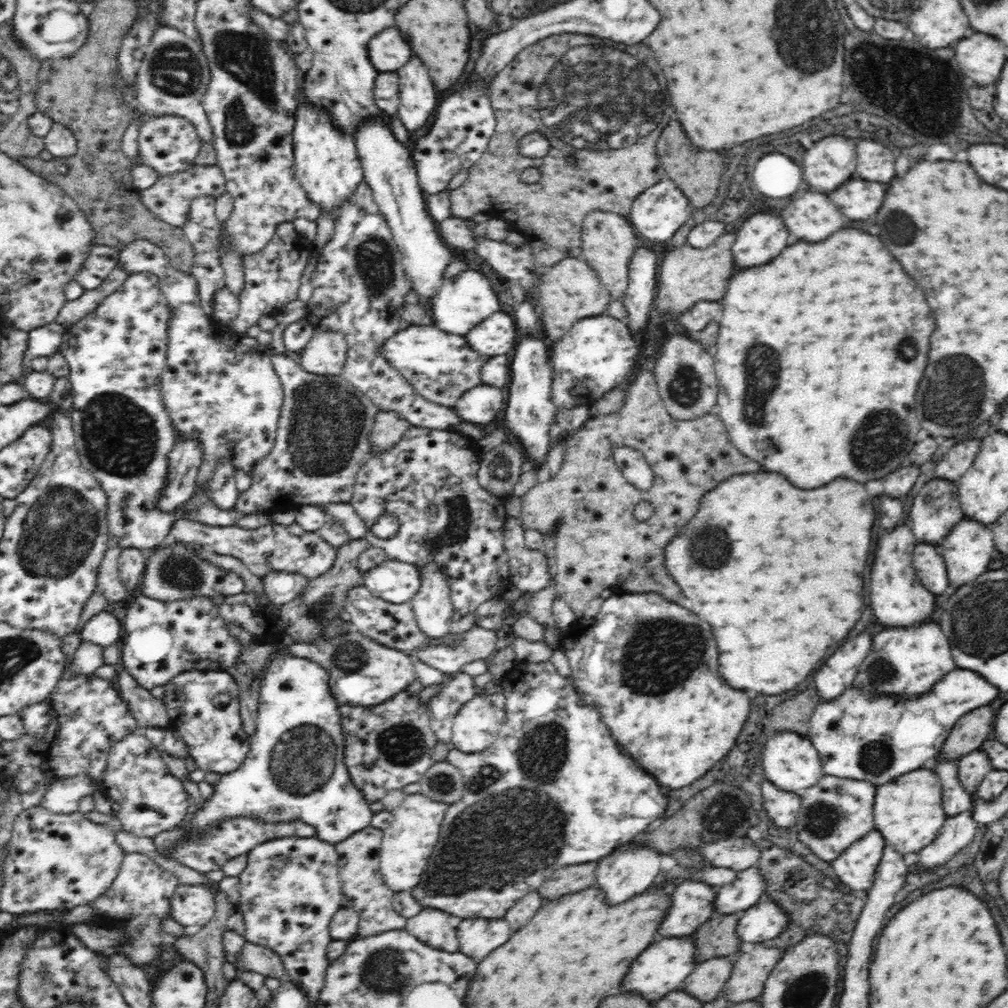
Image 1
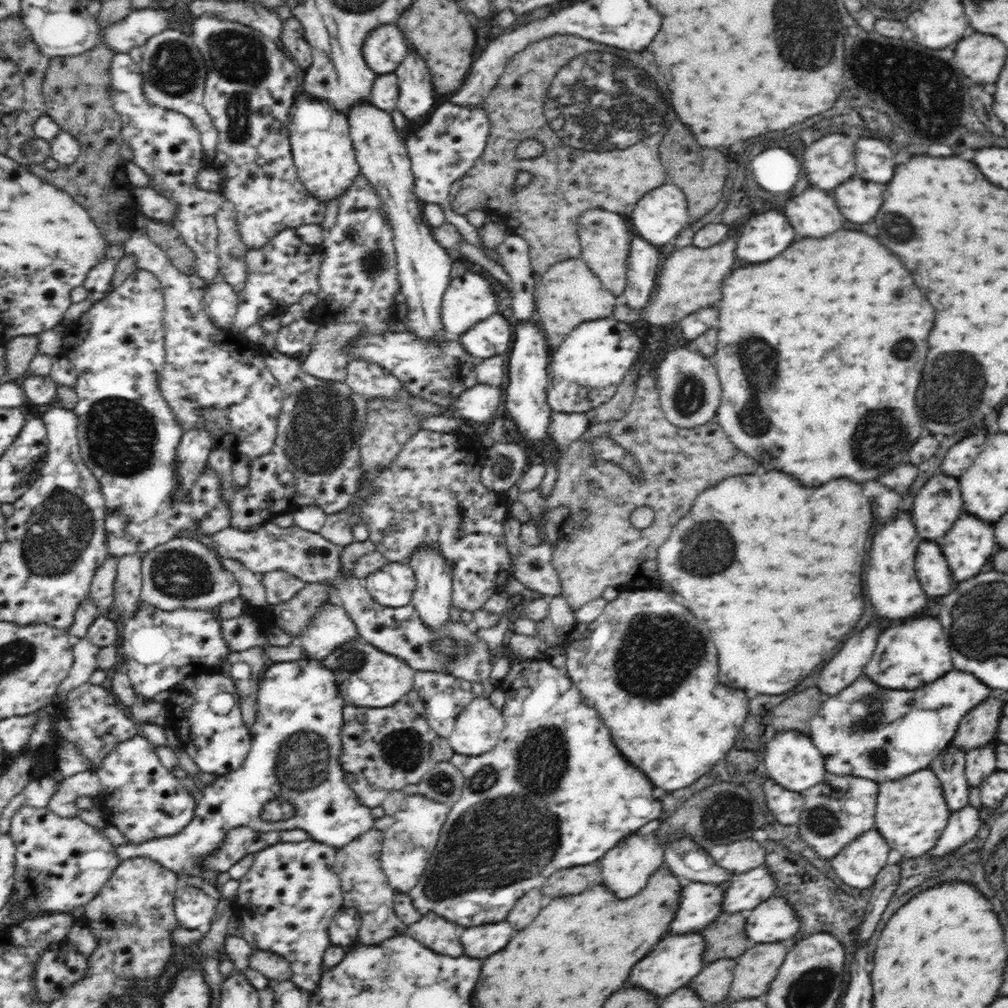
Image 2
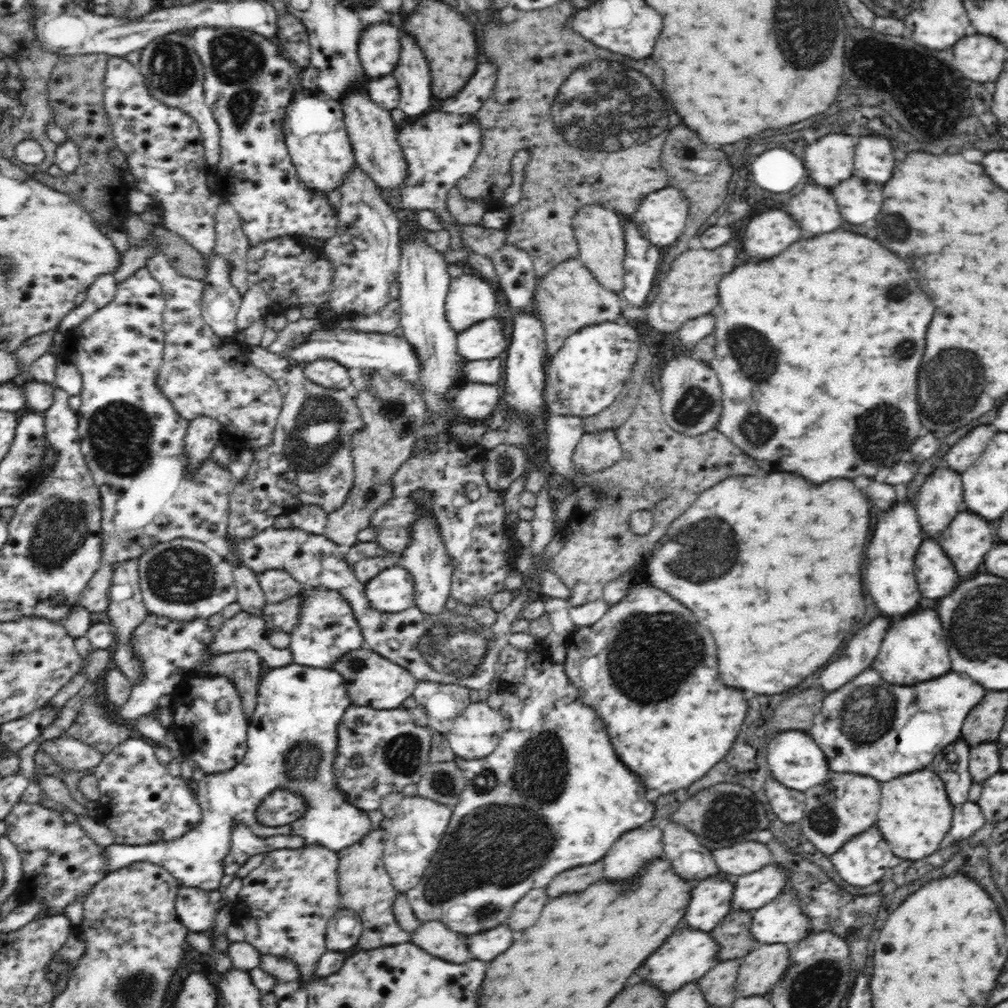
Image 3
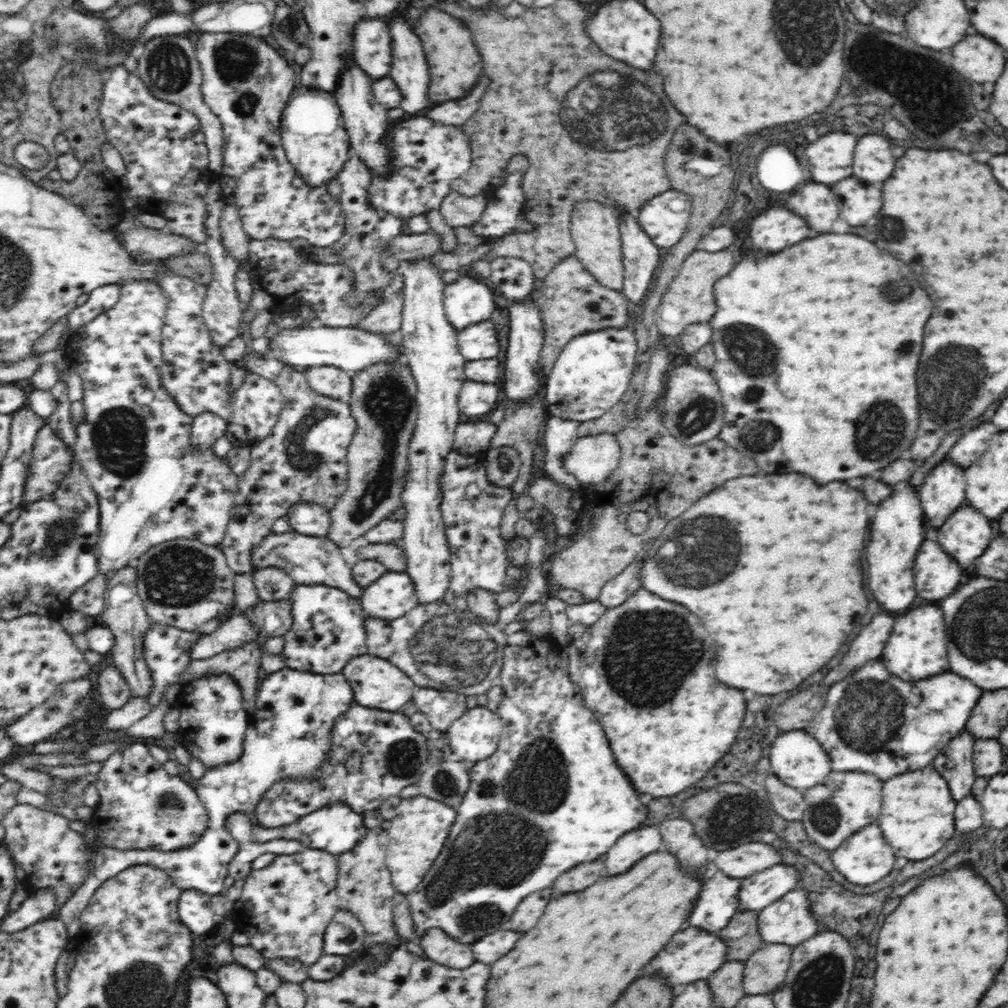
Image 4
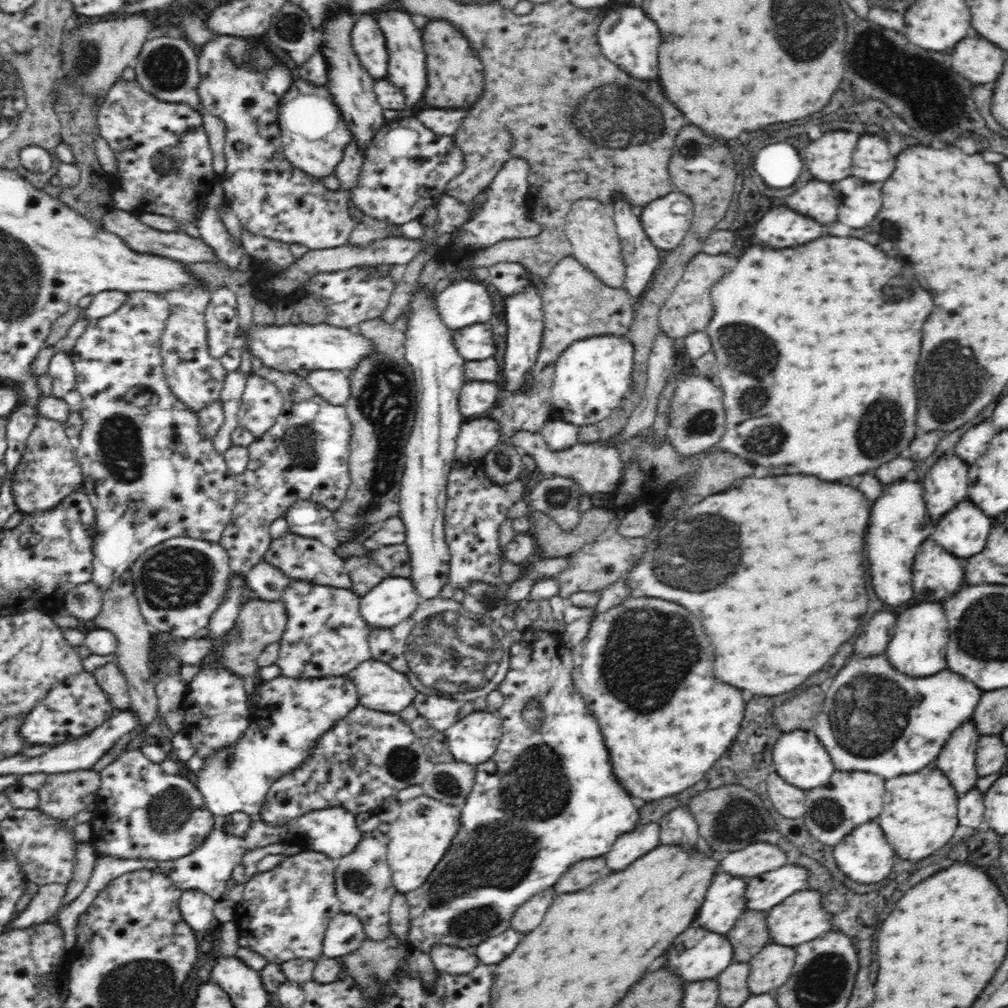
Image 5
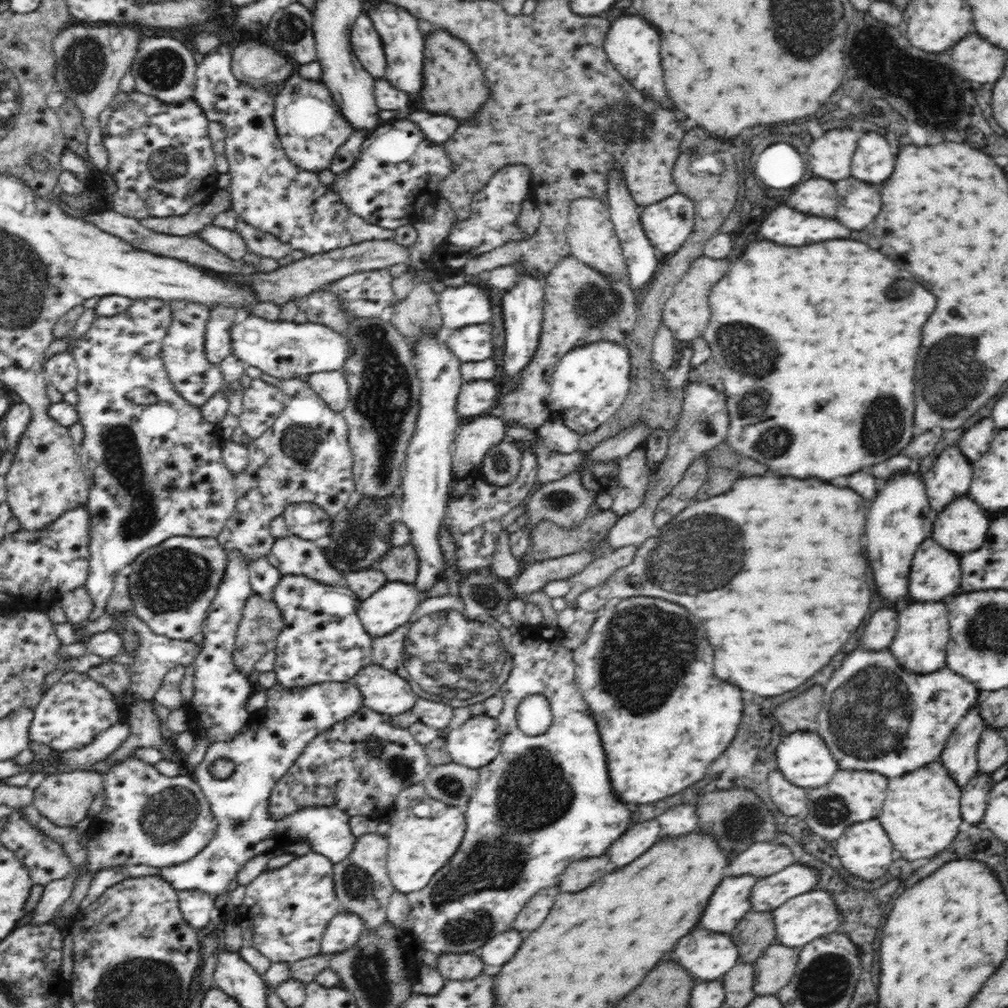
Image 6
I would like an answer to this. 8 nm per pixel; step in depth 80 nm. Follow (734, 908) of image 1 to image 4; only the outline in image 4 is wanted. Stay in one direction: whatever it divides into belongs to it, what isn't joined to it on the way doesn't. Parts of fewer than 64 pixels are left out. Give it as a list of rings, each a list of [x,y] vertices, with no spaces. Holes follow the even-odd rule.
[[[784,863],[756,872],[742,879],[742,886],[738,892],[738,906],[740,910],[760,912],[788,892],[796,890],[798,882],[798,869]]]

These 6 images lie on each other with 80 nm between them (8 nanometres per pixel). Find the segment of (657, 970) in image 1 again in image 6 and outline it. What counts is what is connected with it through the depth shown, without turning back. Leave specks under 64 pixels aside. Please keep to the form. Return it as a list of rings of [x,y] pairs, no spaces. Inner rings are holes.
[[[694,930],[676,944],[676,952],[668,956],[682,964],[694,978],[700,980],[722,979],[734,968],[738,960],[738,947],[730,935]]]

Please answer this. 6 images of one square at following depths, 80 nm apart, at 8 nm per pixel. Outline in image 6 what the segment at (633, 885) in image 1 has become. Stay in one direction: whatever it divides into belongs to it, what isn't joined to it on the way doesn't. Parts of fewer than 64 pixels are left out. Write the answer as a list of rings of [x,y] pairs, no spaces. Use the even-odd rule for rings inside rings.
[[[656,820],[640,822],[632,826],[626,834],[622,834],[608,850],[606,854],[616,866],[626,866],[632,860],[636,860],[640,854],[644,854],[652,844],[660,840],[660,824]]]

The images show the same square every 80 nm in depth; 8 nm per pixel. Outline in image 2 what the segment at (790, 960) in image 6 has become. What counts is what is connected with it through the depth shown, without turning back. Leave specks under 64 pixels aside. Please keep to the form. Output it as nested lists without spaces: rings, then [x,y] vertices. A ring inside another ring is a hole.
[[[756,943],[753,947],[749,947],[736,959],[737,963],[728,998],[730,1000],[763,998],[764,994],[768,993],[772,980],[776,978],[778,968],[782,966],[782,962],[786,958],[787,950],[780,943]]]

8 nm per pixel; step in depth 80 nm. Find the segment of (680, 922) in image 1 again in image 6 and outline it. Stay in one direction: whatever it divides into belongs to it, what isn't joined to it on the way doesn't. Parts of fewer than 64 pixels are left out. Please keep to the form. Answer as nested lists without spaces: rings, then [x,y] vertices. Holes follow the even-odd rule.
[[[754,875],[724,878],[714,890],[700,926],[728,935],[751,912],[750,892],[759,877]]]

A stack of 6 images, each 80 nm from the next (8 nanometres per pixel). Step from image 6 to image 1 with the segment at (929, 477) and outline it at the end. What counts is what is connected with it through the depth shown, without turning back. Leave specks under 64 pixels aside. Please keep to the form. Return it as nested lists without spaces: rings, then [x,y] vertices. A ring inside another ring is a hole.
[[[942,478],[930,480],[914,498],[908,516],[912,520],[908,522],[909,527],[916,538],[928,544],[942,542],[948,536],[948,532],[964,518],[958,504],[956,486]]]

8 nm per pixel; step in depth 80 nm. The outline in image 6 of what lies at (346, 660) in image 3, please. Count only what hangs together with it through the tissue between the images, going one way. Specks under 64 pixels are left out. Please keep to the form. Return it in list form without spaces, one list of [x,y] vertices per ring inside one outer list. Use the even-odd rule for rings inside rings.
[[[368,664],[351,681],[362,693],[363,706],[382,715],[405,714],[419,698],[405,678],[378,664]]]

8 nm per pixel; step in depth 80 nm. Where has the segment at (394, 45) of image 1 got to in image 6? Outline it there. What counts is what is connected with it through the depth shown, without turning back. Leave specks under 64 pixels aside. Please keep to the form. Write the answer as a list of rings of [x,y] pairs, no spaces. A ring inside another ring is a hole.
[[[366,12],[358,16],[351,28],[352,48],[363,67],[377,79],[382,79],[386,70],[386,57],[382,39]]]

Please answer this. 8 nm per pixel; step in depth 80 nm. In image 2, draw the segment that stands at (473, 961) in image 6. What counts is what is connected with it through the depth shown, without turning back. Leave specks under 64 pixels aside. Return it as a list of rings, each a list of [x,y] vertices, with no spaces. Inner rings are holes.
[[[426,912],[418,922],[408,925],[406,932],[408,936],[430,950],[456,958],[464,955],[464,947],[460,942],[460,930],[462,928],[456,928],[453,922],[434,912]]]

